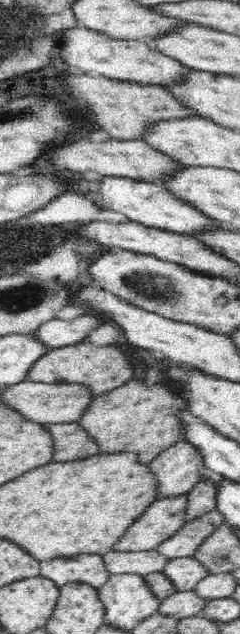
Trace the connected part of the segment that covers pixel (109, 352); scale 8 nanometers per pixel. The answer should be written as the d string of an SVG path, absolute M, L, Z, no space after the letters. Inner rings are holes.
M91 343L71 344L61 348L53 348L35 361L27 375L28 381L35 383L81 383L93 395L99 396L107 391L114 390L117 386L125 385L135 379L135 369L131 361L125 357L121 348L111 344L95 346Z

